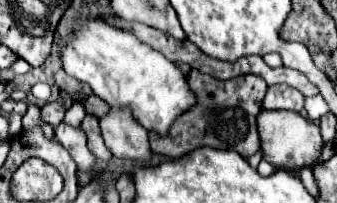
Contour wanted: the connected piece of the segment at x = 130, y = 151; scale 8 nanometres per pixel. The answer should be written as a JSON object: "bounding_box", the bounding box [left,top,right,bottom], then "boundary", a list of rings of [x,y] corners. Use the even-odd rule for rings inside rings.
{"bounding_box":[101,110,151,162],"boundary":[[[111,110],[101,120],[105,146],[119,160],[147,162],[151,158],[149,132],[137,124],[129,110]]]}

